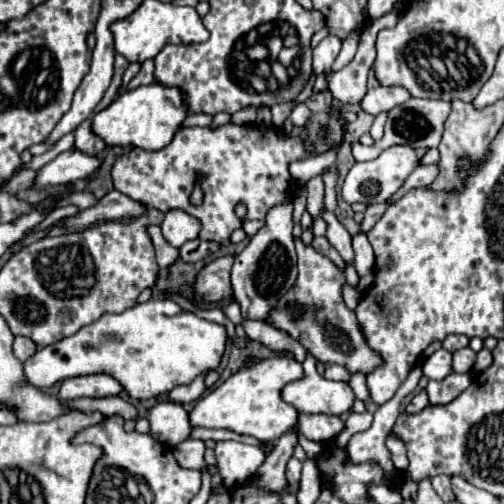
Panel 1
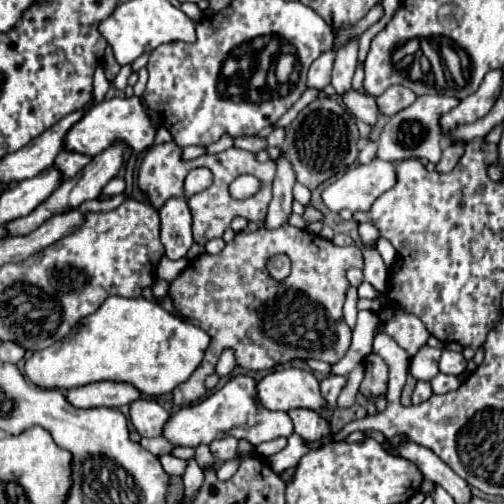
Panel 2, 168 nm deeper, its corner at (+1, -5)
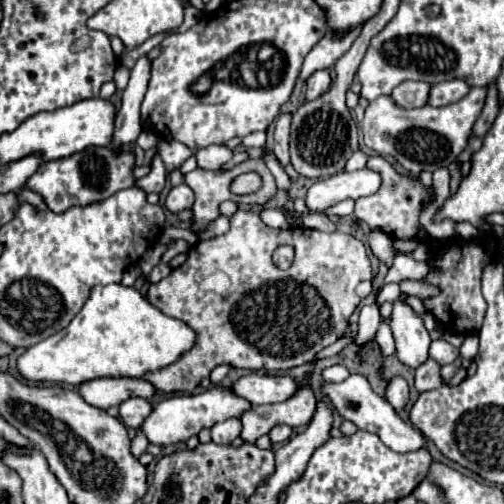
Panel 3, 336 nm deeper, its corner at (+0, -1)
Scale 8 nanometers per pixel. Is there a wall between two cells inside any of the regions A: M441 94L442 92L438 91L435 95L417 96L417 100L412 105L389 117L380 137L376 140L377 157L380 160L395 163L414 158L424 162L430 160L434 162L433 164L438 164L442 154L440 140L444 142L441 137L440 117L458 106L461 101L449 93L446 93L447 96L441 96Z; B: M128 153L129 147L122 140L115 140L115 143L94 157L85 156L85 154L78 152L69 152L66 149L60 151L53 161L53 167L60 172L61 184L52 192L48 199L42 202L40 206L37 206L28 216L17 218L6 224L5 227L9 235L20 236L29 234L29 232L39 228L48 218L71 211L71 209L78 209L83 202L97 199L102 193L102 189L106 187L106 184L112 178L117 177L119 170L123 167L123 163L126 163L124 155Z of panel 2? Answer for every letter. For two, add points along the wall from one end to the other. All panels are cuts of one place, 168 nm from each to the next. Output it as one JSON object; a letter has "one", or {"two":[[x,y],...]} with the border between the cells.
{"A":"one","B":{"two":[[92,157],[70,179],[64,180],[61,183]]}}

